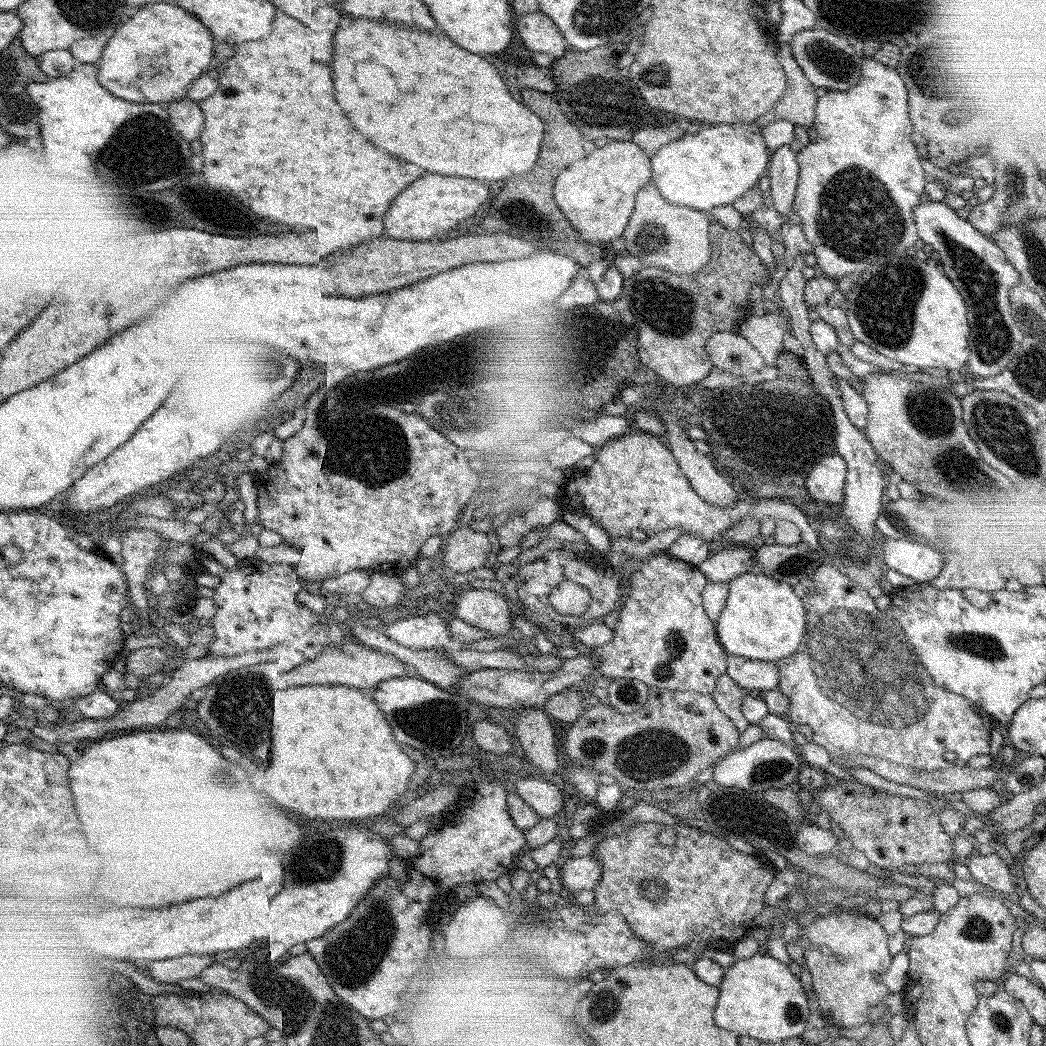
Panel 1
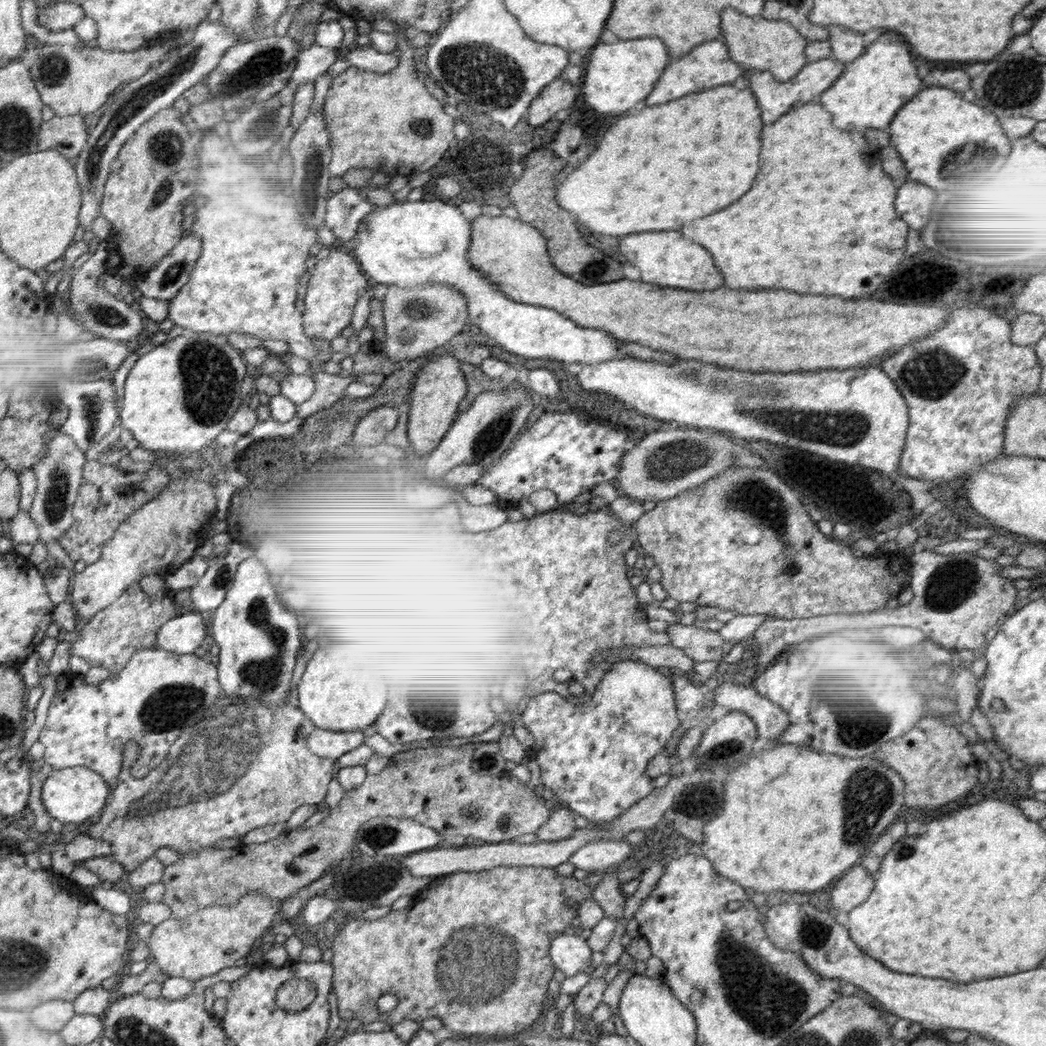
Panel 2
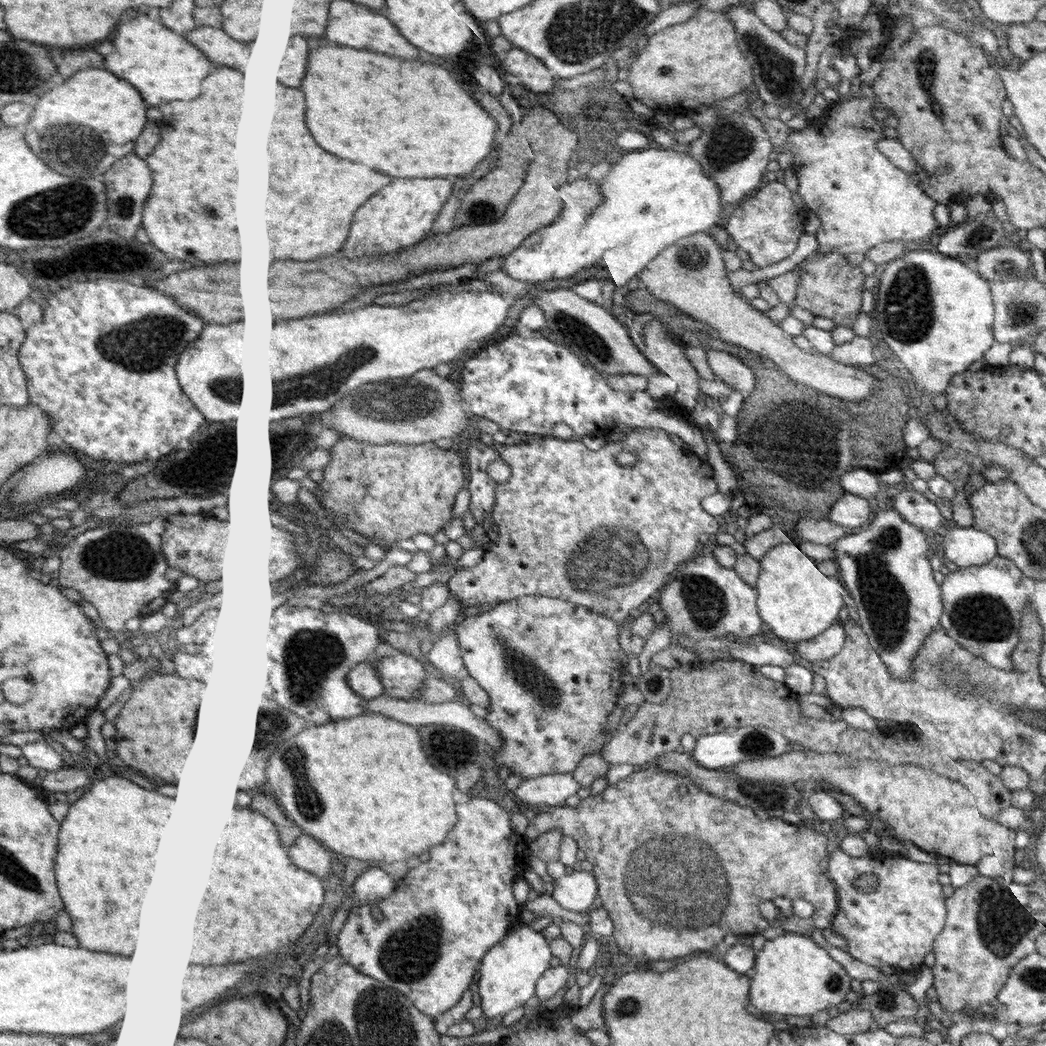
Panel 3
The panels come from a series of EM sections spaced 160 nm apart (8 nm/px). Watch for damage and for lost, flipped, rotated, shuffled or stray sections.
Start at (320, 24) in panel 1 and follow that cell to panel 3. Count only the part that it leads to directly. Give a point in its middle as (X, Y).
(287, 62)

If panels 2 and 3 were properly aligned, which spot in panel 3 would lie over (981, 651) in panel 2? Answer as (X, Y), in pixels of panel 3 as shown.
(110, 626)

